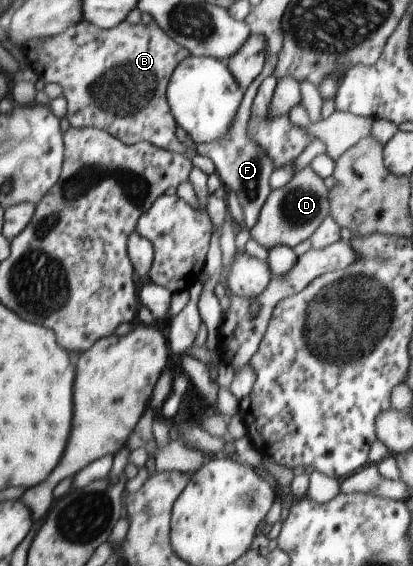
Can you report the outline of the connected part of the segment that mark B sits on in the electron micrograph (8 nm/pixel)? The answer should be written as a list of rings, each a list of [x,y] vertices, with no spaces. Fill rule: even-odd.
[[[126,21],[113,28],[103,29],[91,22],[79,22],[59,36],[33,38],[23,48],[25,60],[33,72],[41,73],[45,83],[55,82],[63,88],[67,102],[66,118],[71,127],[93,127],[107,131],[113,138],[127,145],[147,141],[160,146],[163,150],[181,152],[183,146],[173,136],[175,122],[171,118],[169,103],[166,101],[167,82],[171,72],[190,56],[186,47],[179,46],[155,22],[135,25]]]

